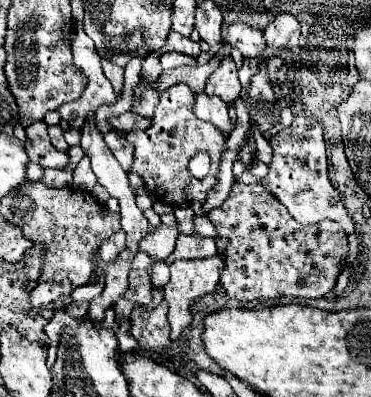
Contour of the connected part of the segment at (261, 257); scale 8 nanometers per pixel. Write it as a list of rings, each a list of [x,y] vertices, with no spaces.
[[[234,183],[230,197],[208,213],[220,237],[228,237],[226,267],[220,285],[230,299],[274,299],[274,297],[324,297],[346,265],[346,233],[334,221],[302,225],[290,217],[286,207],[266,187]]]

